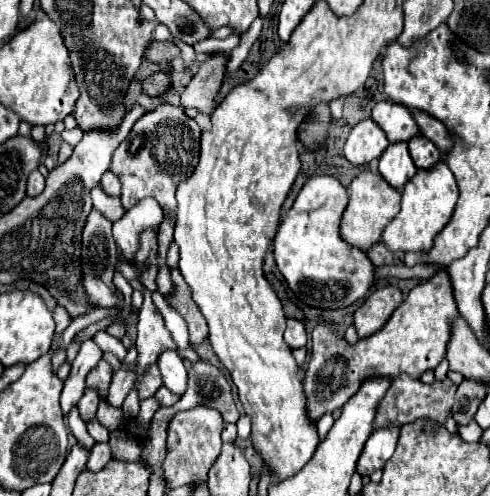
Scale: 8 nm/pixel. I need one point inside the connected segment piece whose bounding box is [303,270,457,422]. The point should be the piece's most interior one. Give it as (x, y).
(414, 340)

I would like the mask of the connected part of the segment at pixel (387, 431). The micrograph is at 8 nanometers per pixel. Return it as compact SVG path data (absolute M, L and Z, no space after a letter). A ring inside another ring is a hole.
M401 426L383 428L369 436L369 440L365 442L365 448L357 460L357 468L355 468L361 476L365 476L365 474L369 476L371 472L381 470L385 466L385 462L393 456L397 438L399 438L399 428Z

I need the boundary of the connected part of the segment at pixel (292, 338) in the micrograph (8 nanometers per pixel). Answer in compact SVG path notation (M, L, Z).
M287 320L285 342L289 344L289 348L303 348L307 344L307 332L305 332L303 322L299 322L299 320Z

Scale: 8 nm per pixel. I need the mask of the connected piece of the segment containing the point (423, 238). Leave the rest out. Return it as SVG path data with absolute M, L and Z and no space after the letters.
M443 160L437 162L437 166L427 172L419 170L409 184L405 184L401 194L401 210L395 216L391 224L381 234L381 242L391 252L427 252L433 246L433 238L447 226L451 220L451 214L457 204L457 184L451 170L445 166Z

